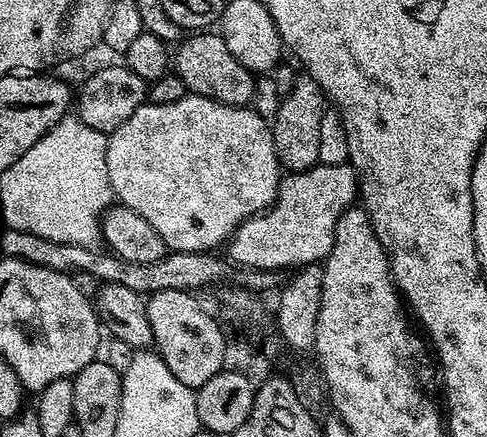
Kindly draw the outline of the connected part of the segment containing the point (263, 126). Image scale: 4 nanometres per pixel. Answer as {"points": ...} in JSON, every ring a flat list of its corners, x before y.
{"points":[[186,95,179,99,178,102,161,103,158,106,148,103,140,105,135,111,135,115,131,115,131,119,127,119,127,123,123,123,123,127,119,127,113,133,108,134,108,139,107,175,109,176,111,187,113,188,114,198,131,211,135,211,135,215,143,215,143,219,147,219,147,223,151,223,151,227,155,227,155,231,159,231,159,239,163,239,166,250,175,253,179,251,207,253,224,246,229,238,233,236,233,232,242,225,248,217,254,217,256,213,263,213,272,205,277,197,277,186,280,185,283,176,282,167,277,161,277,152,275,151,273,130,270,122,266,120,266,118,264,121,264,119,253,110,253,107,224,105,223,103,212,101,206,97]]}

